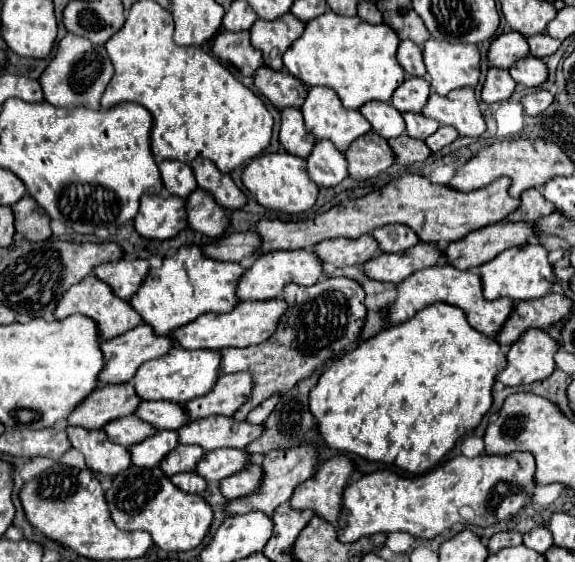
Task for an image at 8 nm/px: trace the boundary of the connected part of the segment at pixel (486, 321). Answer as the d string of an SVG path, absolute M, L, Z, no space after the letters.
M431 266L431 268L423 268L415 274L411 274L411 278L405 278L401 284L397 284L397 296L383 308L383 314L389 324L399 324L399 322L413 318L421 308L435 304L435 302L445 302L445 304L461 308L467 316L467 322L475 330L479 330L487 336L497 334L513 310L513 300L509 300L509 298L497 298L497 300L483 298L479 274L473 274L469 270L463 272L463 270L457 270L451 266Z

